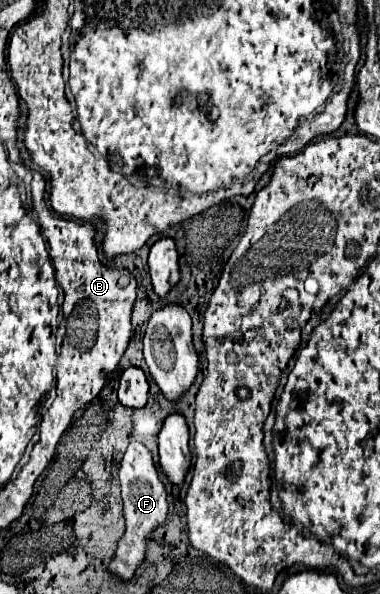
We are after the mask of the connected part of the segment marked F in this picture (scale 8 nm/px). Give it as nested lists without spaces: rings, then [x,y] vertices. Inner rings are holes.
[[[137,440],[129,442],[129,448],[123,456],[121,470],[119,470],[119,480],[121,480],[121,498],[123,498],[123,512],[127,520],[127,530],[123,538],[117,544],[117,552],[109,568],[123,578],[131,578],[139,566],[139,562],[145,556],[145,538],[155,530],[159,524],[165,522],[167,518],[167,492],[165,484],[159,478],[159,472],[153,462],[153,454],[149,448]]]

